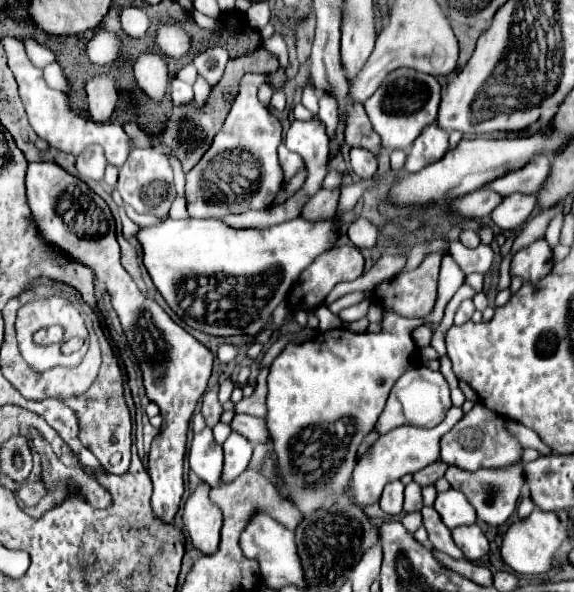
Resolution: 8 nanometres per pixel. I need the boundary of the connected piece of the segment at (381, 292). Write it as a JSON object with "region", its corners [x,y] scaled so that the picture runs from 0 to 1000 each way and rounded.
{"region":[[[772,424],[747,427],[726,454],[692,465],[685,475],[660,478],[660,485],[653,488],[653,508],[688,522],[706,535],[744,535],[754,525],[761,508],[761,471],[765,471],[765,451],[768,451],[772,431],[775,431]]]}

